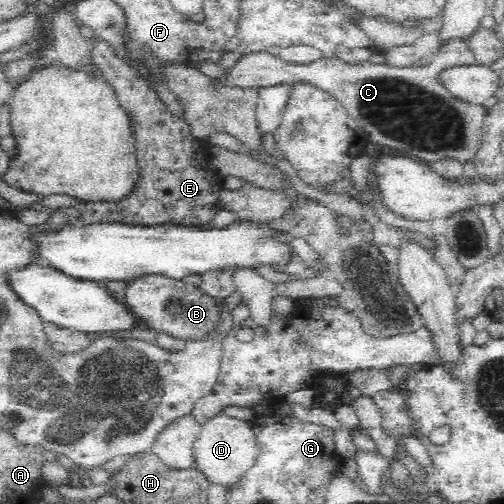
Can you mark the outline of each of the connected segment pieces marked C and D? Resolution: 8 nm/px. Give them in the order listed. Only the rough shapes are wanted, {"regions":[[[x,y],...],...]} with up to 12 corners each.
{"regions":[[[452,36],[424,67],[242,55],[240,89],[310,84],[372,143],[464,166],[487,109],[439,73],[477,65]],[[224,413],[201,425],[196,469],[226,487],[254,466],[248,421]]]}

